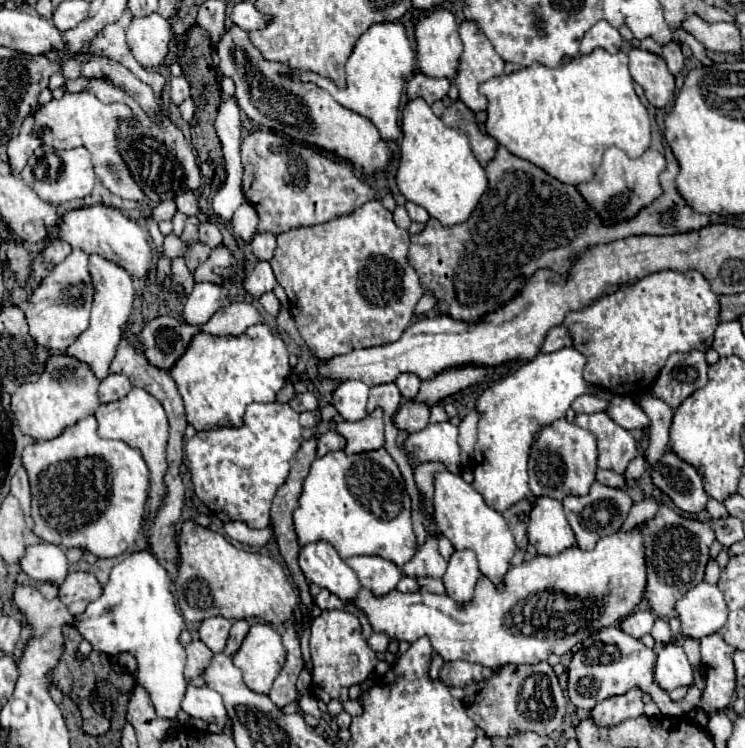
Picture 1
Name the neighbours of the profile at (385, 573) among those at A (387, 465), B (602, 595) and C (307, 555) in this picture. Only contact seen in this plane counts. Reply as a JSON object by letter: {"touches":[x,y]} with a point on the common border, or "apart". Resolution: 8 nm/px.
{"A":{"touches":[376,555]},"B":{"touches":[376,595]},"C":{"touches":[355,573]}}

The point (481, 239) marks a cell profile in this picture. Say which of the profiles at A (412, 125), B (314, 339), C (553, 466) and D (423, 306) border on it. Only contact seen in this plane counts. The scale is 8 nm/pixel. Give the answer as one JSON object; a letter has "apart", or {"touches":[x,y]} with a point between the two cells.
{"A":{"touches":[471,212]},"B":{"touches":[413,266]},"C":"apart","D":{"touches":[434,296]}}

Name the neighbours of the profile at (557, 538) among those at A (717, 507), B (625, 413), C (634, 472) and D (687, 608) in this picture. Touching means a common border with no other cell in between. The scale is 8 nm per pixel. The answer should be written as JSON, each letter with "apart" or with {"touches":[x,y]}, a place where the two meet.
{"A":"apart","B":"apart","C":"apart","D":"apart"}

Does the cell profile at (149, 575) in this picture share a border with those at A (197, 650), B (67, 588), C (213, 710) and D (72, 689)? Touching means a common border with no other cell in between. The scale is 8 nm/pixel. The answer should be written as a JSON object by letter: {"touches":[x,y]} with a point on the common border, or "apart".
{"A":{"touches":[184,663]},"B":{"touches":[90,603]},"C":{"touches":[184,694]},"D":{"touches":[103,653]}}

